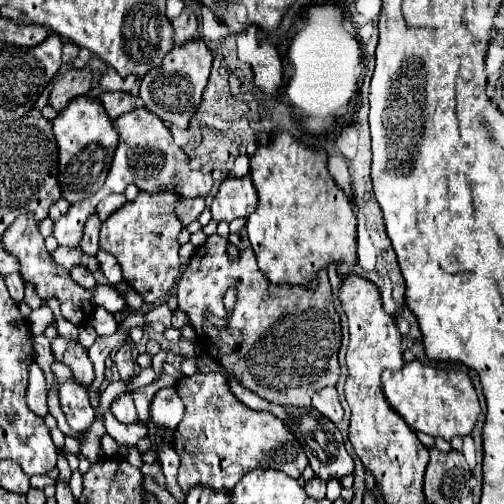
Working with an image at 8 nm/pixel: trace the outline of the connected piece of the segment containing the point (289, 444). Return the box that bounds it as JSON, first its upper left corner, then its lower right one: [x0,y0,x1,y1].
[172,372,308,494]

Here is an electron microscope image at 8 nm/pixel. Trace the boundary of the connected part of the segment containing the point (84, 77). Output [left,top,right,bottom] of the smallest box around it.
[48,70,92,112]

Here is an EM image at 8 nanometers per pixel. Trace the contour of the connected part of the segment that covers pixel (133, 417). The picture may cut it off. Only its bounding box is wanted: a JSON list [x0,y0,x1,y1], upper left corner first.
[110,394,138,424]

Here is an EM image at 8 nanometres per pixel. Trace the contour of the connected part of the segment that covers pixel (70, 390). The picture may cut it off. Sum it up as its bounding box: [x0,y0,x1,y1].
[58,380,94,432]

